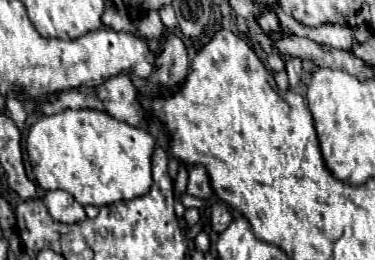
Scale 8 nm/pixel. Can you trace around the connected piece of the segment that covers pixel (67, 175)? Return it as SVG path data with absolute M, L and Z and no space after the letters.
M64 110L42 116L28 132L28 158L44 190L66 190L82 206L108 206L148 194L156 138L146 128L118 122L100 110Z

